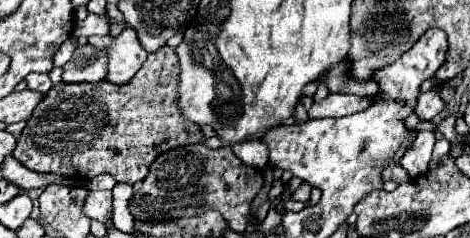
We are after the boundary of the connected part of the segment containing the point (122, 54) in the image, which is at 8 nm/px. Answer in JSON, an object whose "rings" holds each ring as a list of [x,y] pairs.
{"rings":[[[130,27],[124,29],[118,37],[92,35],[88,37],[88,41],[96,49],[108,51],[108,81],[116,85],[126,85],[134,77],[134,73],[138,73],[138,69],[146,63],[148,57],[148,51],[142,49],[134,29]]]}

